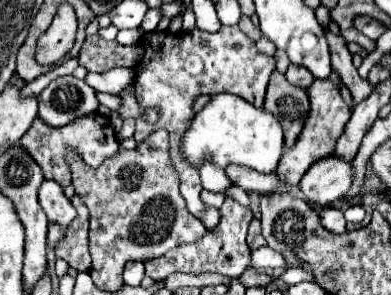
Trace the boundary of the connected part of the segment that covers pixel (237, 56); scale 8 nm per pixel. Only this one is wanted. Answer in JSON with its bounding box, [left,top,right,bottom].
[135,26,275,230]

